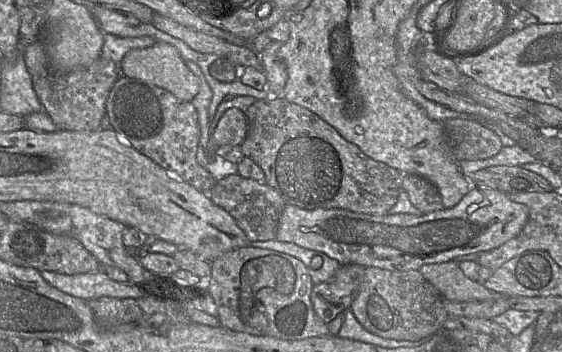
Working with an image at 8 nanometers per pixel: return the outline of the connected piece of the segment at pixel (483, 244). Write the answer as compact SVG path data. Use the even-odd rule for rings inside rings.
M472 185L456 206L419 216L406 213L374 216L345 209L306 210L286 204L276 239L321 252L341 265L409 271L497 248L516 237L528 218L529 208L512 201L506 193Z

